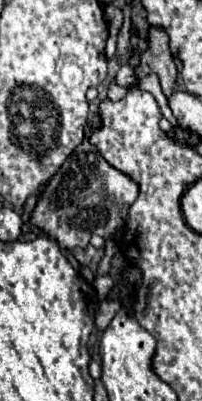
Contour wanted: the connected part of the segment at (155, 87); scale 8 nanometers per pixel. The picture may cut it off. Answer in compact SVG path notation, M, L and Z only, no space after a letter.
M148 73L144 79L138 79L138 81L134 81L128 89L136 89L136 87L142 87L144 91L150 91L156 99L158 99L158 103L160 103L160 107L162 107L162 113L164 113L164 117L176 127L178 125L178 121L174 119L174 115L172 115L172 111L170 111L170 107L168 107L168 101L166 101L166 97L164 97L164 93L162 93L162 89L160 89L160 81L158 81L158 77L154 75L154 73Z

